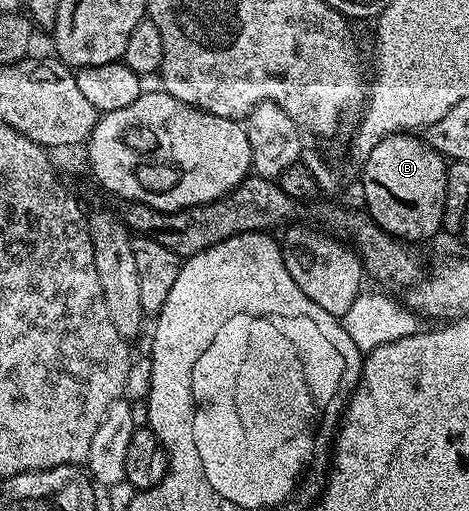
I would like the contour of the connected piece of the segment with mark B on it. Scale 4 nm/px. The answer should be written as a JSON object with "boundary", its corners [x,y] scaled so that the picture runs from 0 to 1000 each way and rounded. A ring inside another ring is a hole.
{"boundary":[[[849,260],[827,264],[823,272],[812,272],[808,284],[800,284],[800,292],[791,292],[791,299],[783,307],[778,319],[768,321],[770,335],[770,374],[778,380],[776,411],[795,427],[814,448],[829,460],[842,462],[857,472],[881,472],[872,468],[915,468],[930,452],[942,450],[940,434],[945,432],[945,386],[953,378],[953,313],[947,303],[934,299],[925,288],[915,286],[904,274],[889,276],[883,262]]]}

